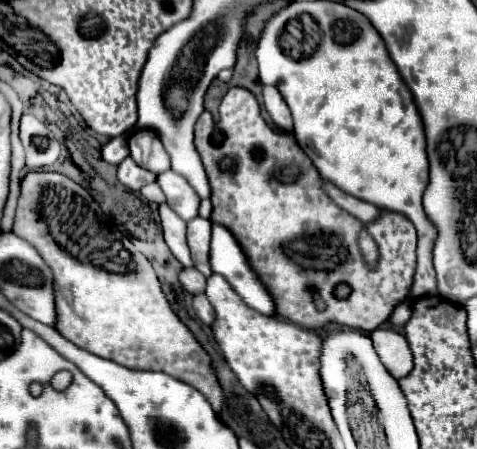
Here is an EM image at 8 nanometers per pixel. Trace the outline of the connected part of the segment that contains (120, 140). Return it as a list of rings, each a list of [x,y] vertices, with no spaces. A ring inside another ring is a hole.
[[[127,135],[110,139],[110,141],[101,148],[102,159],[116,166],[129,154]]]

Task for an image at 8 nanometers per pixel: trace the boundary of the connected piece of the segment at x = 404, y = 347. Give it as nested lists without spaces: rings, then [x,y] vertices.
[[[376,328],[370,334],[370,338],[374,342],[374,348],[376,348],[382,364],[396,380],[410,374],[412,352],[410,352],[410,346],[402,334],[394,332],[394,330],[386,330],[386,328]]]

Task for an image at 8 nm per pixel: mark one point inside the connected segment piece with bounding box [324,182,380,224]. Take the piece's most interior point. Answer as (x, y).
(365, 212)

